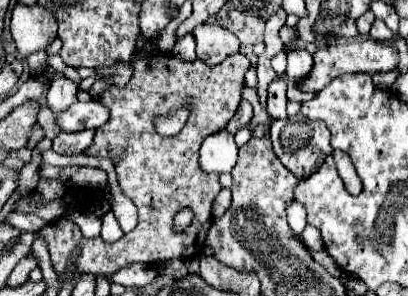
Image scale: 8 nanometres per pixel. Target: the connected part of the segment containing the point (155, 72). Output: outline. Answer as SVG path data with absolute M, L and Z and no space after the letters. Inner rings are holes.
M135 49L133 59L131 81L125 87L107 87L99 95L99 101L109 107L111 119L95 131L95 139L85 155L111 159L123 195L139 209L139 225L115 243L107 243L101 237L83 237L79 225L65 215L45 225L39 229L39 237L45 239L49 247L51 265L57 275L67 271L75 249L79 249L79 255L73 259L75 273L89 273L95 277L105 275L107 279L133 263L153 265L173 259L185 261L199 255L203 239L213 223L211 203L221 191L221 185L217 179L219 175L205 175L199 169L199 147L207 135L223 131L239 109L239 103L243 101L245 73L251 63L243 53L235 53L219 65L207 65L201 59L183 61L173 53L139 55L139 49ZM183 105L189 109L185 127L173 137L159 135L155 131L155 117L167 115L167 111L177 111ZM181 207L191 207L195 219L185 233L173 233L173 215Z

